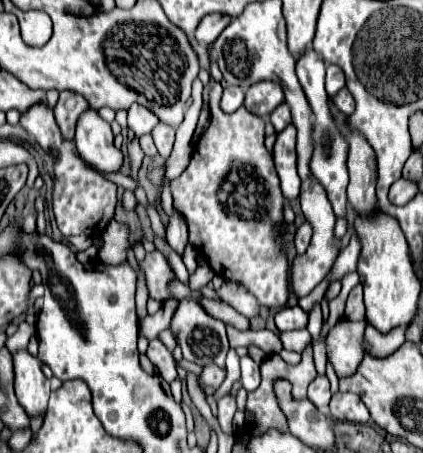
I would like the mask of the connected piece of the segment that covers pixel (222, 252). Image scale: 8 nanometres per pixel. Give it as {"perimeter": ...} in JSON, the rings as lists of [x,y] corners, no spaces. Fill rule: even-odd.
{"perimeter":[[[212,77],[209,84],[210,127],[198,139],[186,171],[170,183],[174,207],[182,215],[186,215],[188,239],[196,249],[200,249],[206,255],[214,273],[222,273],[224,279],[246,285],[248,291],[260,301],[260,305],[284,307],[290,295],[288,261],[282,253],[280,241],[276,239],[278,225],[284,221],[284,195],[280,191],[280,181],[274,169],[272,155],[264,147],[264,119],[248,113],[244,105],[234,113],[224,113],[220,109],[222,86]]]}

